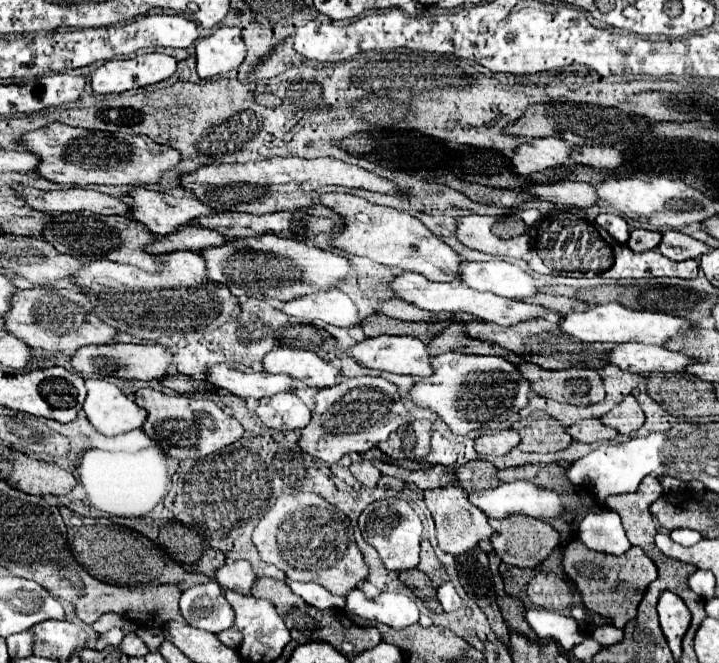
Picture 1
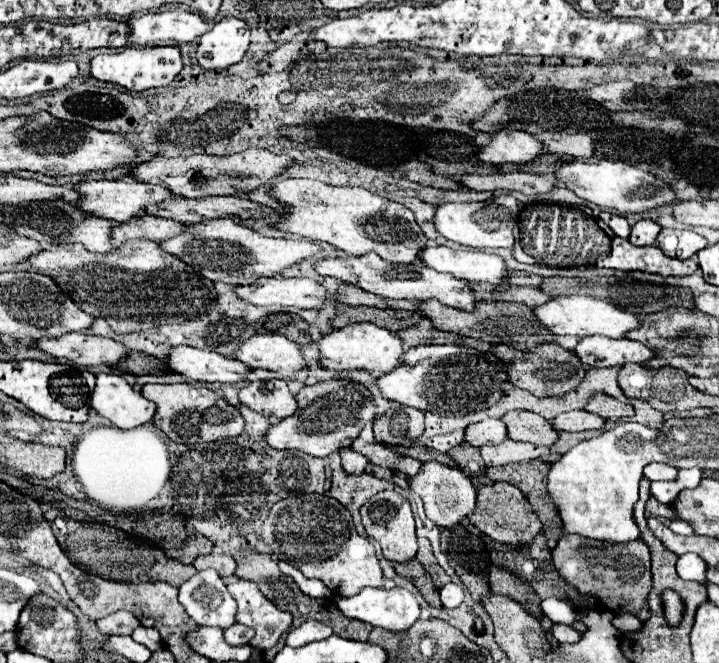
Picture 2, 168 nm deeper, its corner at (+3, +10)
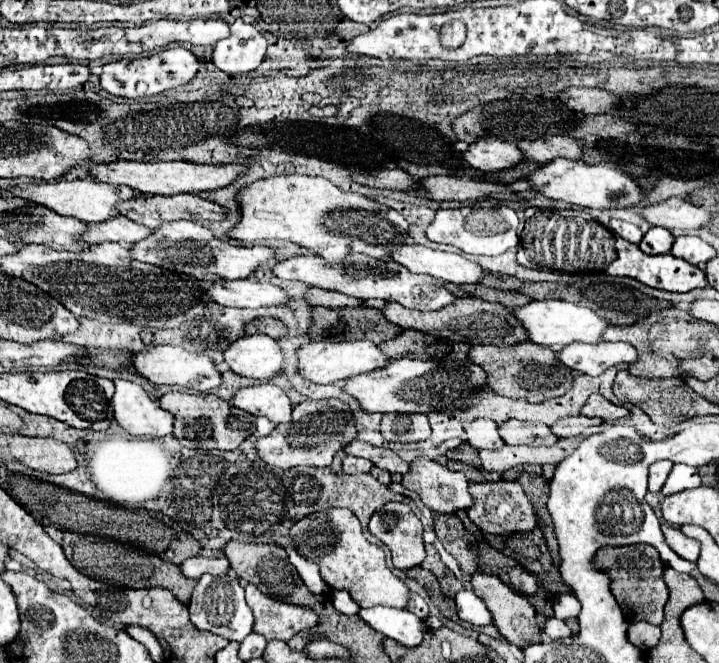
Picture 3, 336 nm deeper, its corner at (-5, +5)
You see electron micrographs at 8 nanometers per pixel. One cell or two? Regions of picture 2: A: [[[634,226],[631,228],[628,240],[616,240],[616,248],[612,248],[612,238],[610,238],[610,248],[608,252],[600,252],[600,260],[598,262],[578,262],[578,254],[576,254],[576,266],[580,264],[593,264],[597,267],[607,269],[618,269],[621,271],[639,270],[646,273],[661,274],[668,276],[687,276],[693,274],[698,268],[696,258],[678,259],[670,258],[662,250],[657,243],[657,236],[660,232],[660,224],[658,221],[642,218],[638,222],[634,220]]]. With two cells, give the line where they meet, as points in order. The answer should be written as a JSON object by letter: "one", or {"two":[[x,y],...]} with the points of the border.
{"A":{"two":[[627,240],[634,245],[655,244]]}}

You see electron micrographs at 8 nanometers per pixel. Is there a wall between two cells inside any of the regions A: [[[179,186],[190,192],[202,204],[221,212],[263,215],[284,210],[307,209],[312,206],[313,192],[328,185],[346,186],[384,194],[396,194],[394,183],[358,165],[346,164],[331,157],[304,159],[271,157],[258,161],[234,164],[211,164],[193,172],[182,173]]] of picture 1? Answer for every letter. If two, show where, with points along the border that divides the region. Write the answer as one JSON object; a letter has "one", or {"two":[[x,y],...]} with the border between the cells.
{"A":"one"}

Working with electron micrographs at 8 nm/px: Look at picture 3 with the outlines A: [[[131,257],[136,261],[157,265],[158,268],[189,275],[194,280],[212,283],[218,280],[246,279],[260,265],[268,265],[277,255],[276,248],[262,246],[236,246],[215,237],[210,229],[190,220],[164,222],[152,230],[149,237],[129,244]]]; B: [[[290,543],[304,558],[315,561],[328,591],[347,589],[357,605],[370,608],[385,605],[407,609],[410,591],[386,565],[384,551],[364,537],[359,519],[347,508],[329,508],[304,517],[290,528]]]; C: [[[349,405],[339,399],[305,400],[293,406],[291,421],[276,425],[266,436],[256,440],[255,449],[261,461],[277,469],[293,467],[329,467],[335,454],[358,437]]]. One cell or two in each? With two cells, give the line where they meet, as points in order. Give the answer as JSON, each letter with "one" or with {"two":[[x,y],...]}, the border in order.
{"A":"one","B":"one","C":"one"}

